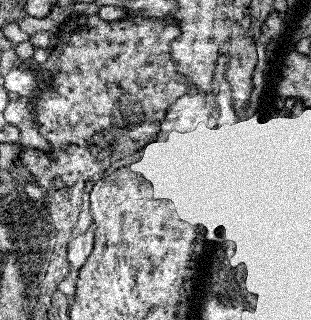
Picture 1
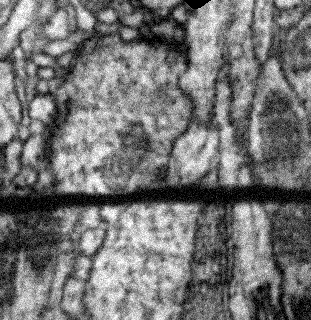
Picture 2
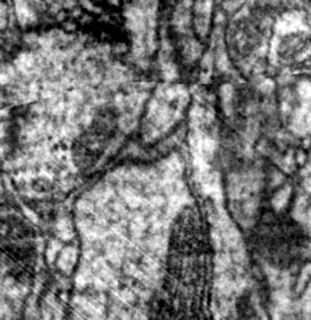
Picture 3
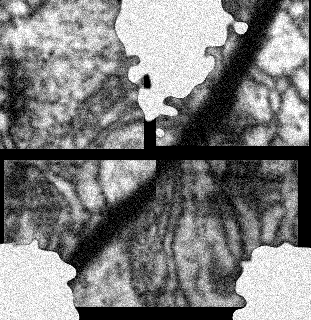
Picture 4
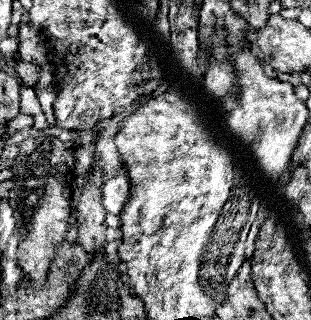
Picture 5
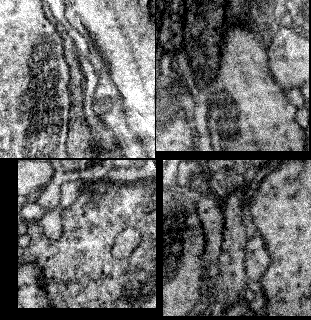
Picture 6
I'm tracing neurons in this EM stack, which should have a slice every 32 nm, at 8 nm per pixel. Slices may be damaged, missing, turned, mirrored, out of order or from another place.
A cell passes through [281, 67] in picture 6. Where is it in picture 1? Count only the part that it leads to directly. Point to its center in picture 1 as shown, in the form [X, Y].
[296, 78]

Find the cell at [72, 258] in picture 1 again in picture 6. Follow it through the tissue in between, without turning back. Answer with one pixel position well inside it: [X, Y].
[257, 259]

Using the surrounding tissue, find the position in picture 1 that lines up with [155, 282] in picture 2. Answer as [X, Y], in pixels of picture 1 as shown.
[147, 289]

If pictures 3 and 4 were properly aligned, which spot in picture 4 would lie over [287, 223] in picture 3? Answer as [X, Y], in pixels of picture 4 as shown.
[255, 167]

